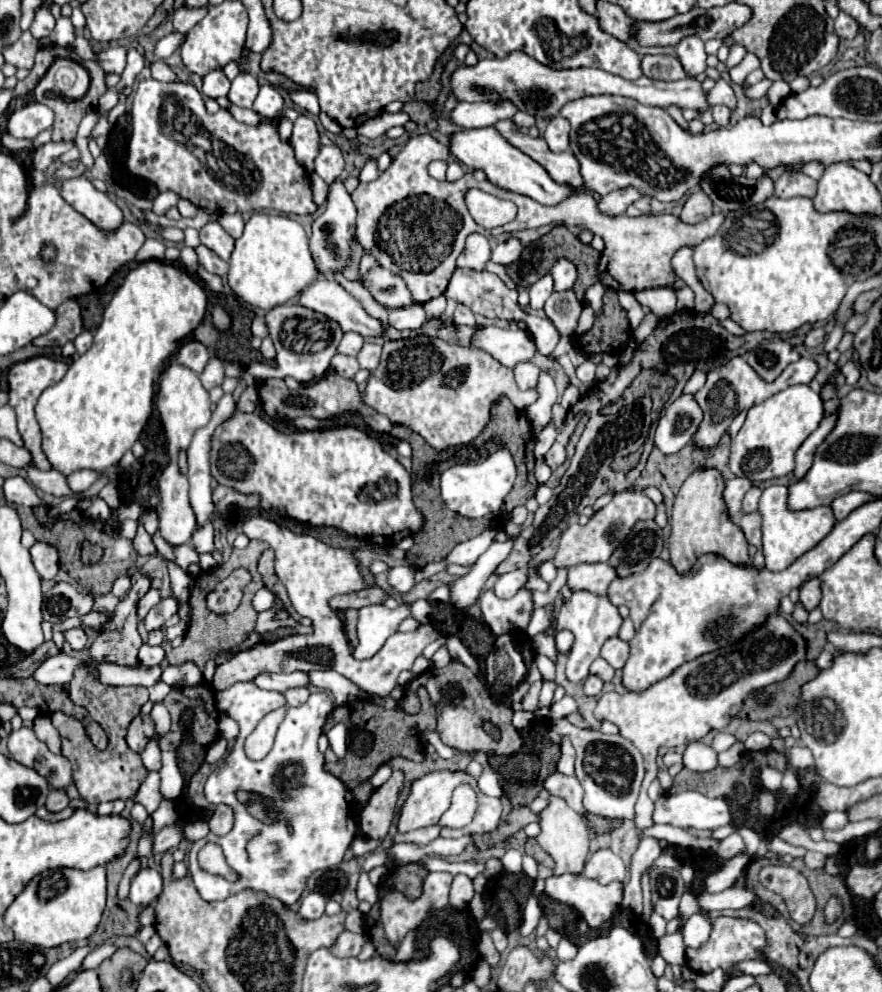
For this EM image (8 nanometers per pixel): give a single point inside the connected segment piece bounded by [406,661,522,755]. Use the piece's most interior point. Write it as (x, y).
(462, 703)

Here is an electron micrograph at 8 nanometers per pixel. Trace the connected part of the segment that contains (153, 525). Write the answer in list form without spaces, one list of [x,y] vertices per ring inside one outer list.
[[[154,509],[144,511],[142,521],[144,521],[144,529],[146,529],[150,535],[154,535],[154,533],[158,531],[158,515],[156,515],[156,511],[154,511]]]

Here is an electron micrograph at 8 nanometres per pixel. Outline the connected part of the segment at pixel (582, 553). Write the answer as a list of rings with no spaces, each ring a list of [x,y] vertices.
[[[640,489],[618,491],[618,493],[614,493],[612,501],[606,507],[602,507],[600,511],[596,511],[584,527],[574,523],[562,533],[558,551],[554,555],[554,565],[556,567],[572,567],[576,563],[608,561],[610,553],[614,553],[614,549],[618,547],[618,541],[622,543],[630,535],[630,529],[634,529],[634,525],[638,521],[648,521],[654,517],[656,517],[656,505]]]

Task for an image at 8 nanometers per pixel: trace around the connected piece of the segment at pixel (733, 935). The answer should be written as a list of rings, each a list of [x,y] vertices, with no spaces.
[[[718,917],[714,921],[708,945],[704,945],[700,949],[686,949],[688,967],[696,969],[698,973],[708,973],[708,971],[712,971],[716,967],[722,967],[724,971],[728,971],[732,975],[740,975],[738,971],[734,971],[734,965],[738,961],[744,961],[744,959],[760,959],[764,945],[766,945],[764,931],[754,921],[734,919],[734,917]]]

